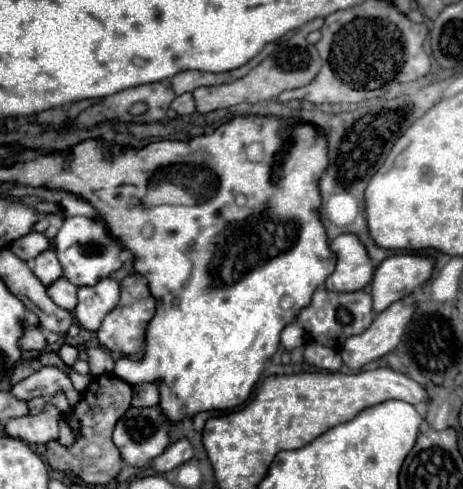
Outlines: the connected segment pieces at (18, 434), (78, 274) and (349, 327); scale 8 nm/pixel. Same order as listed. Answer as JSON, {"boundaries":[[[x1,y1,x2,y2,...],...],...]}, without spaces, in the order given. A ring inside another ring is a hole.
{"boundaries":[[[56,393,56,397,52,399,52,403,46,407,44,413,32,417,32,415,24,415,24,417,16,417,10,419,4,427,6,435,22,439,26,443,48,443,52,439,58,439,58,419,60,415,68,409,68,399,64,393]],[[66,217,64,225,54,237,54,251,64,269,64,277,78,287,96,285,100,279,106,279,114,271,118,271,122,267,122,259,120,259,122,249,124,247,120,245,120,241,112,237,112,233,102,221,88,217]],[[324,287,312,295,312,303,304,307,298,315,308,337,326,347,342,347,352,335,362,333,372,323,372,297,364,291,354,293,328,293]]]}

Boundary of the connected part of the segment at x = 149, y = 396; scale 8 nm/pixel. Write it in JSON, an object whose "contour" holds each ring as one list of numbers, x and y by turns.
{"contour":[[138,383,132,385,134,389,134,397,132,397,132,407,154,407,160,401,158,389,154,383]]}

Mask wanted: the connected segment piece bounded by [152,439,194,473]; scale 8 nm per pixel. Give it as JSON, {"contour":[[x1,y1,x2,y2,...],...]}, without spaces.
{"contour":[[178,439,174,445,170,445,160,457,156,457,156,461,152,461,154,469,160,471,160,473,166,473,166,471,172,471,174,467,190,461,194,457,194,451,192,451,192,445,190,441,186,439]]}

